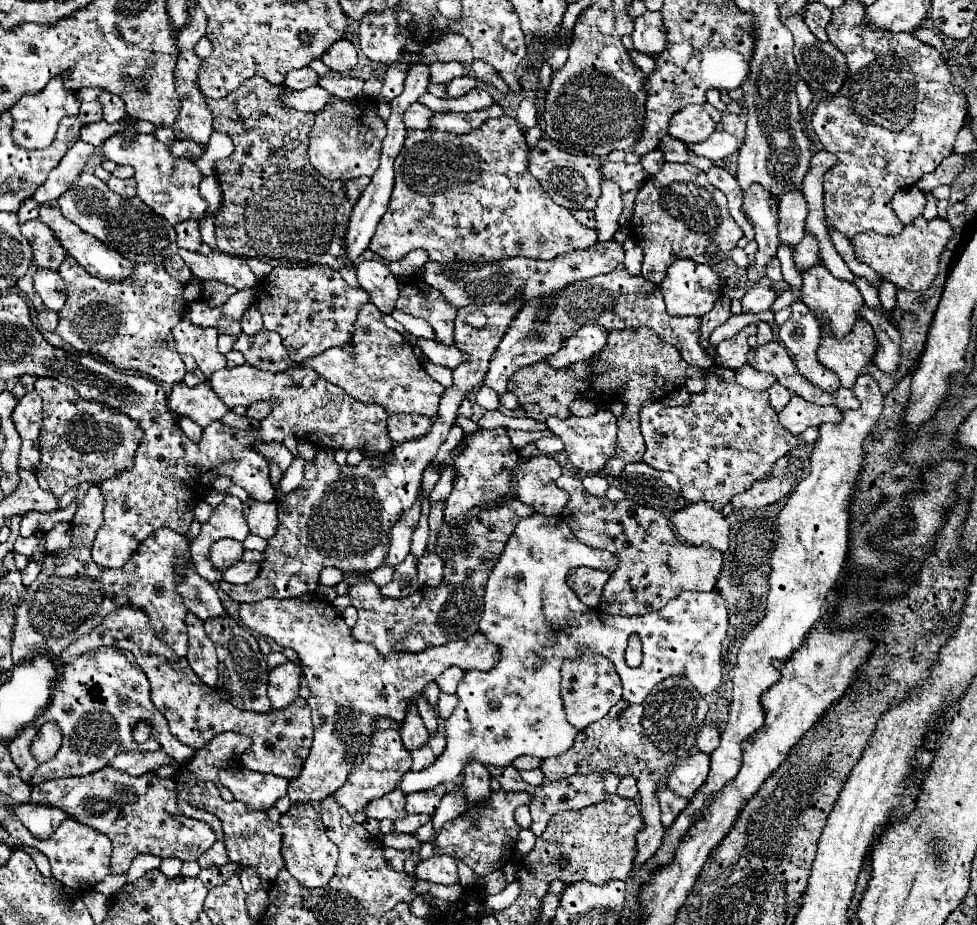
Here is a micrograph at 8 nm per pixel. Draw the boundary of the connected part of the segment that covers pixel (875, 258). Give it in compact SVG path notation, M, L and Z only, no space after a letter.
M919 217L917 221L913 221L913 225L905 225L905 229L895 237L865 231L855 235L851 241L855 245L855 253L859 261L873 267L883 279L891 281L899 289L923 291L935 279L939 255L943 253L945 243L949 241L951 235L953 235L953 227L945 219L937 217L933 221L925 221L923 217Z

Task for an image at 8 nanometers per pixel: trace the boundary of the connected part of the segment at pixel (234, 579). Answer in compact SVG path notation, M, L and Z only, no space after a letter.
M237 561L233 563L231 567L223 569L221 575L227 583L249 583L251 579L255 579L259 571L259 563L243 563L243 561Z

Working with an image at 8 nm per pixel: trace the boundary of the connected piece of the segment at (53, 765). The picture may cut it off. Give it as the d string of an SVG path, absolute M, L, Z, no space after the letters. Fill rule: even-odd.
M99 647L77 657L71 663L65 663L61 677L55 681L51 705L35 723L23 729L23 735L17 735L9 743L9 753L19 767L19 777L33 787L49 779L81 777L99 771L107 767L117 753L123 751L163 751L179 765L187 763L197 753L197 749L179 743L167 731L167 719L153 705L149 679L137 665L135 655L131 651L121 651L115 647ZM47 721L57 721L61 725L63 745L55 759L37 765L33 755L29 753L29 745L39 727ZM139 721L147 721L153 727L151 737L145 743L137 743L133 739L133 729Z

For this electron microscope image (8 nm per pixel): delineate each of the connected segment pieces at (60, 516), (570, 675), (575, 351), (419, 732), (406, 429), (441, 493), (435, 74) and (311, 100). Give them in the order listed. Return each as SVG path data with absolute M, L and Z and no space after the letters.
M73 501L67 509L57 509L53 513L41 513L41 511L29 511L21 519L21 537L29 537L35 533L47 533L61 521L71 521L75 515L77 503Z
M585 653L579 657L579 661L567 661L563 663L563 681L561 681L561 695L565 699L565 712L567 719L583 731L587 725L599 721L609 713L611 707L622 699L622 684L617 671L613 669L613 663L603 657L595 657L591 653Z
M583 325L579 327L577 333L573 333L571 337L567 337L563 341L563 347L545 357L543 363L547 363L549 367L569 367L581 359L591 359L591 355L595 355L599 349L603 349L603 345L607 343L607 329L599 327L599 325Z
M415 703L407 705L407 715L405 721L399 729L401 737L403 737L403 745L411 751L415 747L421 747L423 743L427 743L427 729L423 725L423 719L419 715L419 709Z
M429 421L427 423L415 423L415 425L387 425L387 433L389 439L393 443L403 443L409 439L419 439L421 435L425 435L429 429Z
M445 467L443 473L441 473L439 483L429 493L429 505L431 507L435 507L439 501L445 501L445 497L451 493L451 487L453 487L451 481L453 481L453 471L451 471L451 467Z
M451 61L451 63L433 63L429 65L431 69L431 81L433 83L449 83L451 79L455 77L463 77L465 75L465 67L457 61Z
M313 85L309 89L303 89L303 91L283 91L281 95L281 103L289 109L297 109L297 111L321 111L325 107L325 103L331 99L331 95L319 87L319 85Z

